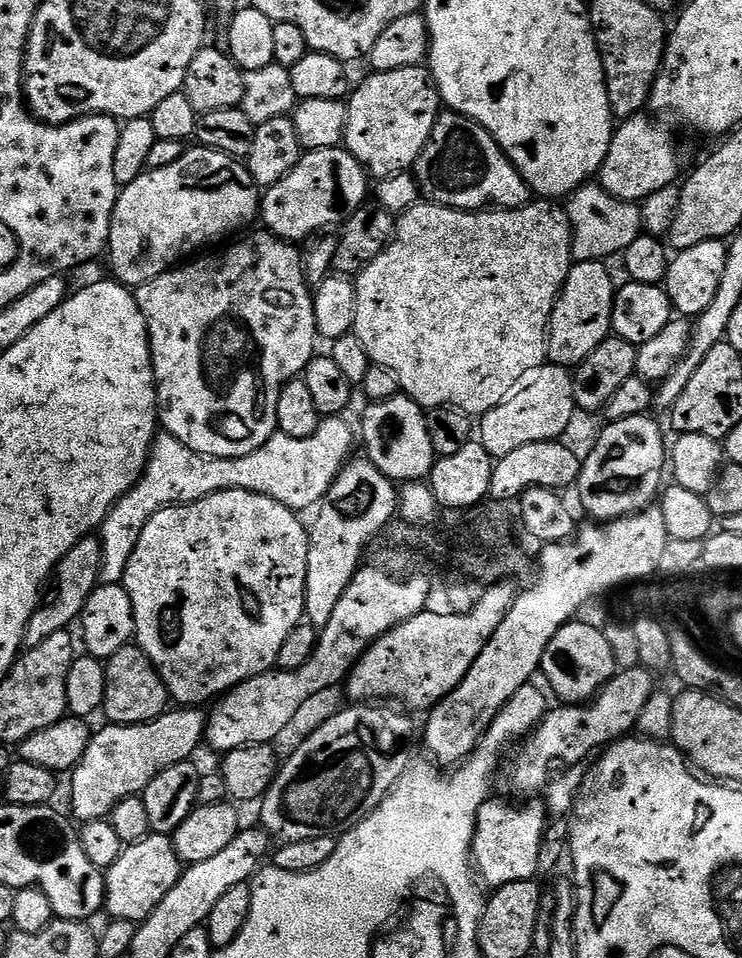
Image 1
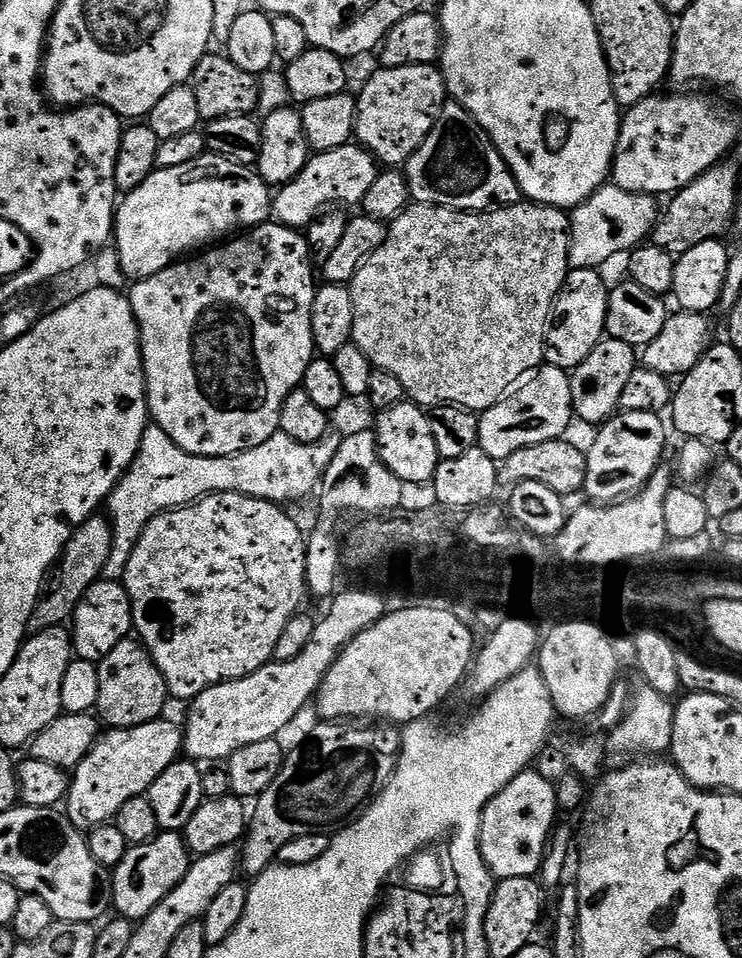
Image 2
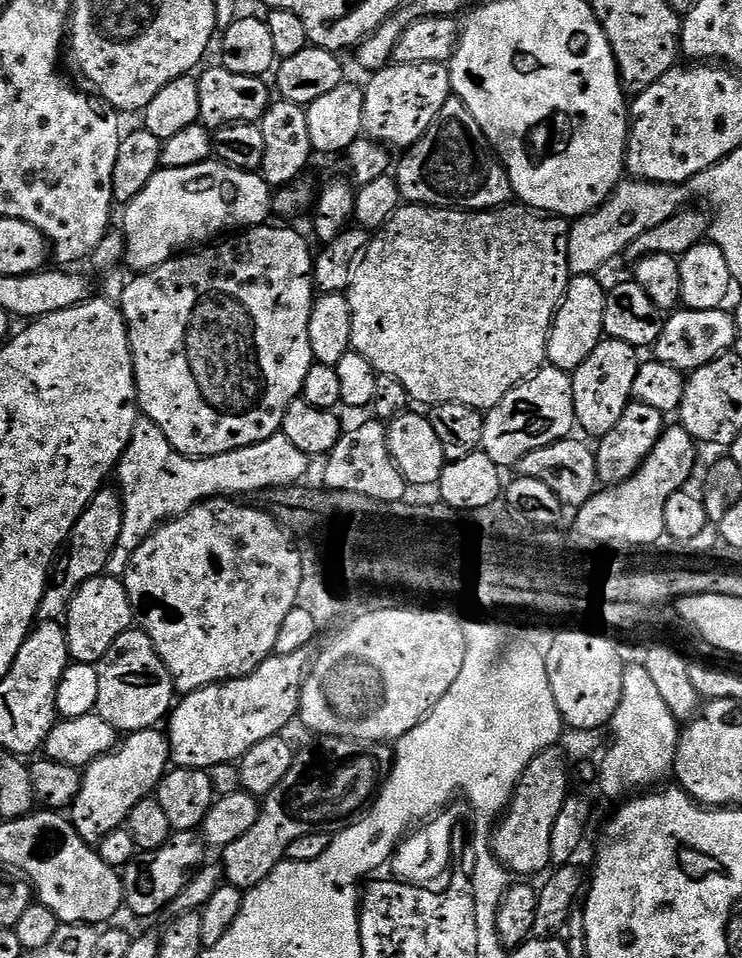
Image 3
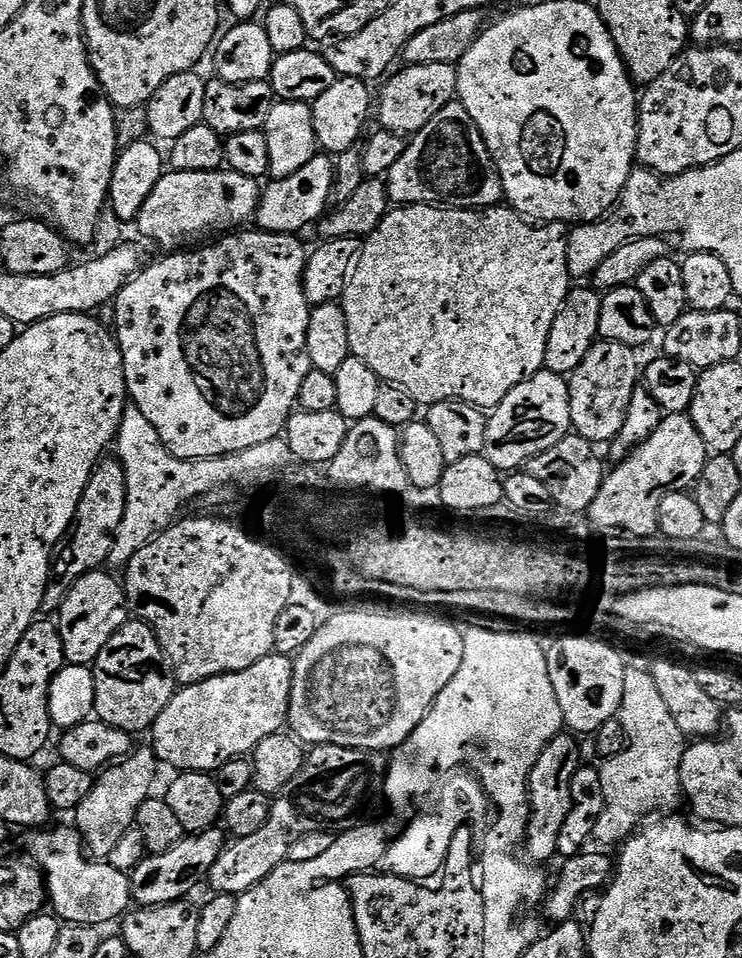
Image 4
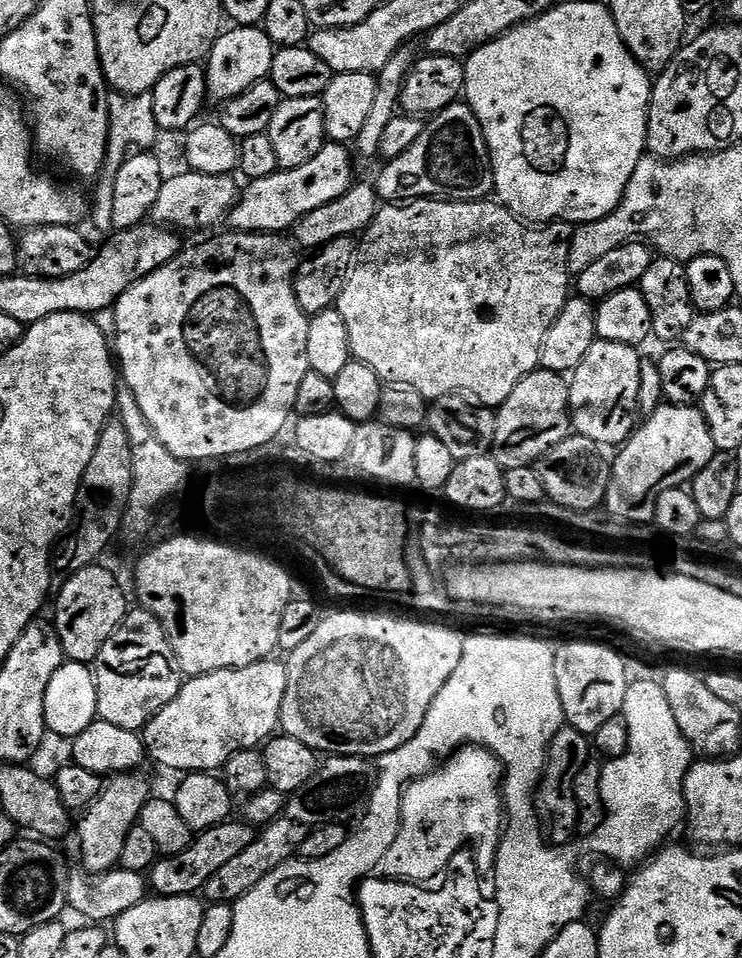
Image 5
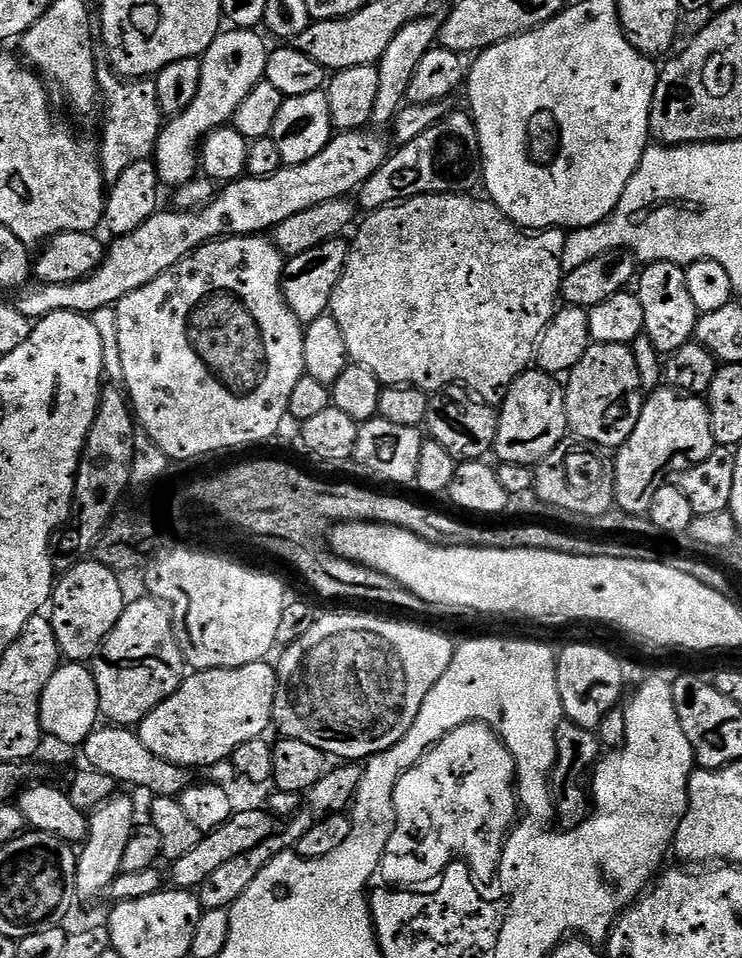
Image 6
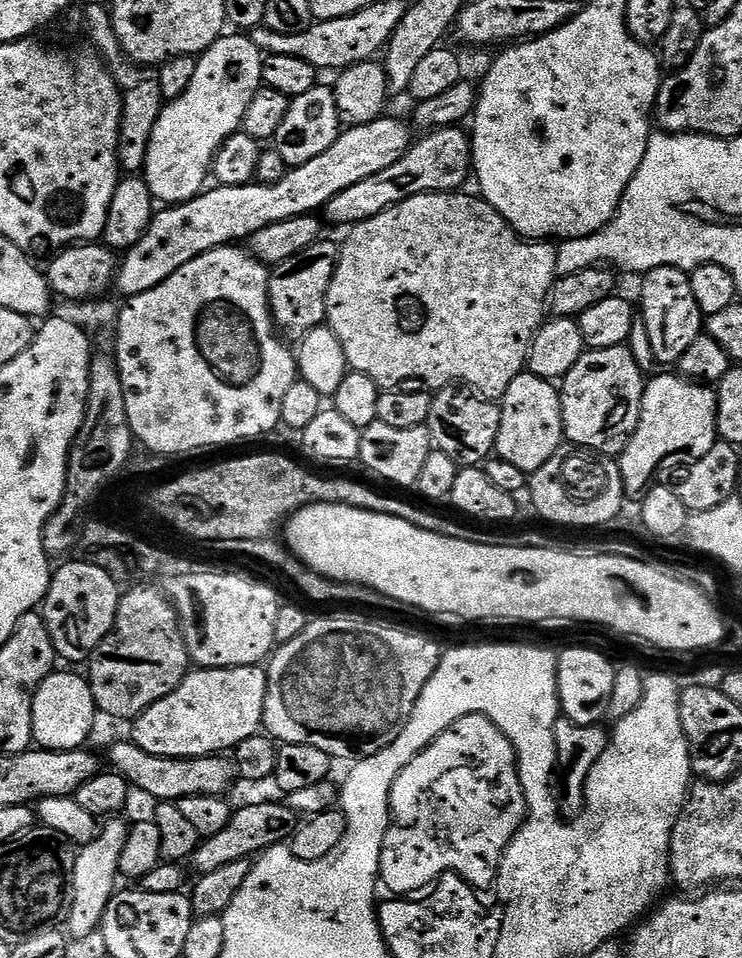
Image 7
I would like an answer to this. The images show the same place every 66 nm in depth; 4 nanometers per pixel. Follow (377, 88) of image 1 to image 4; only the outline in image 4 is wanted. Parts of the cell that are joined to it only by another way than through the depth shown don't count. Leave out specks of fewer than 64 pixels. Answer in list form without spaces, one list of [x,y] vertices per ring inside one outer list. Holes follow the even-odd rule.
[[[434,62],[430,66],[409,64],[393,71],[383,81],[384,89],[378,92],[378,116],[380,112],[379,127],[386,132],[399,132],[401,134],[415,134],[438,114],[447,104],[457,99],[456,70],[457,65]]]

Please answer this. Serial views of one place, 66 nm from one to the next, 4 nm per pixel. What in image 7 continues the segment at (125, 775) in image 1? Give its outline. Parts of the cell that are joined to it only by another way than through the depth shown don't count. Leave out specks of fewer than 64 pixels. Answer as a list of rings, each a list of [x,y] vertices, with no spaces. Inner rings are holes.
[[[112,818],[107,821],[108,824],[97,831],[94,842],[83,845],[77,851],[76,861],[74,862],[74,886],[72,887],[72,905],[66,917],[66,932],[73,940],[86,938],[86,934],[94,934],[103,925],[106,906],[110,906],[112,897],[118,891],[116,880],[120,876],[120,859],[122,858],[122,849],[126,847],[126,838],[128,837],[129,825],[123,824],[123,819]]]

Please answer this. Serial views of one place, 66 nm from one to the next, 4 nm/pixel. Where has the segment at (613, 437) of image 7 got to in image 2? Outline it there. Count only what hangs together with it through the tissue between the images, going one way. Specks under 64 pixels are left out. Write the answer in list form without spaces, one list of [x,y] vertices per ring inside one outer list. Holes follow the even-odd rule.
[[[611,338],[600,341],[594,350],[590,350],[590,358],[577,368],[571,369],[572,377],[572,410],[577,421],[585,420],[588,424],[599,426],[617,415],[622,398],[622,390],[630,379],[630,374],[638,367],[638,352],[626,342],[618,342]]]

